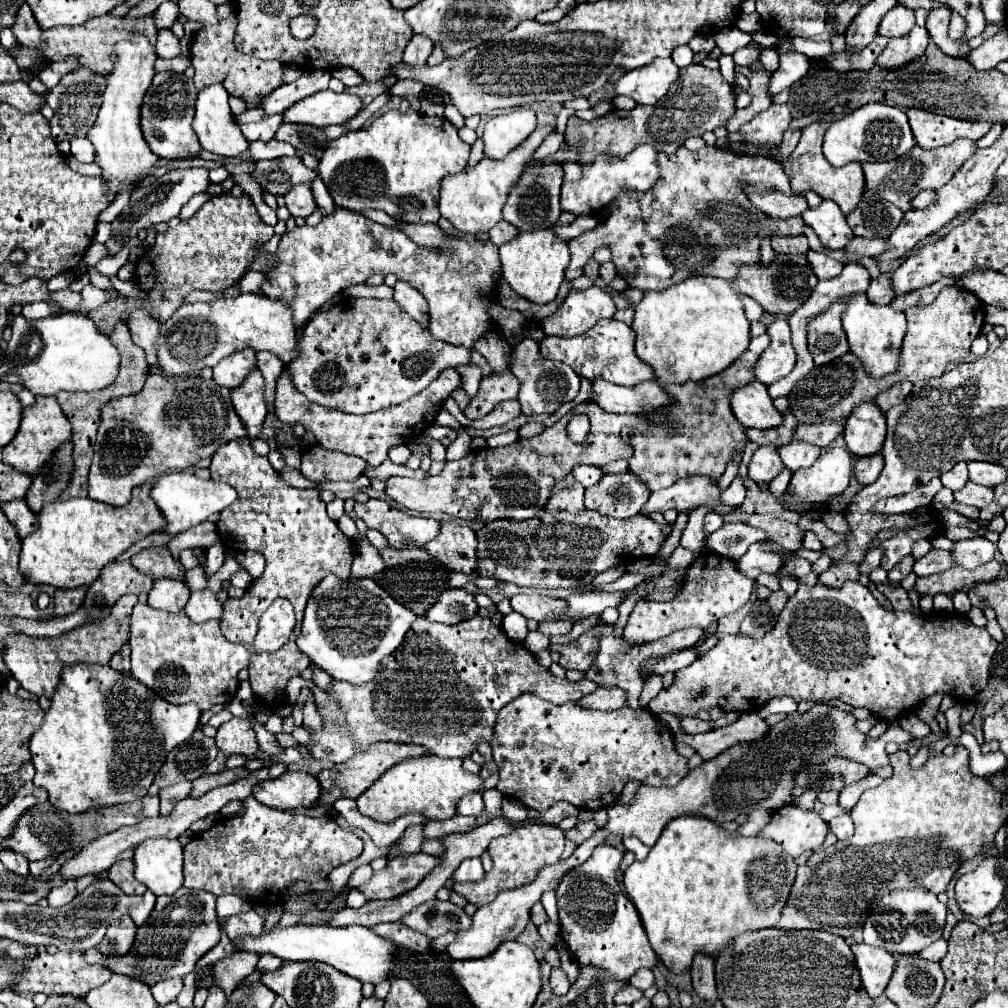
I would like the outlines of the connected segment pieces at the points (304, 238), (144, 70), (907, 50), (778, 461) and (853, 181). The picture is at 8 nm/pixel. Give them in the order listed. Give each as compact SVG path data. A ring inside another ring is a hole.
M336 208L334 214L324 216L322 222L316 226L304 224L292 232L284 232L276 252L278 268L274 272L268 272L268 282L262 284L262 292L272 300L286 302L296 318L294 326L300 328L324 302L328 302L338 292L344 292L354 284L362 284L372 274L382 274L382 276L396 274L398 280L410 282L426 298L430 308L428 328L430 328L430 334L434 334L434 338L444 340L452 346L464 346L468 350L474 350L474 344L494 328L490 308L498 304L498 278L502 272L498 246L492 244L490 240L486 242L466 240L462 236L448 234L448 232L444 232L444 236L446 236L444 246L424 248L412 242L408 236L404 236L398 228L382 226L378 222L366 220L364 216L352 210Z
M132 32L128 38L116 42L114 46L114 68L106 76L106 90L102 94L102 106L98 118L86 138L96 148L96 164L104 170L102 180L110 186L110 192L118 194L124 188L132 188L132 184L156 164L158 156L146 146L142 138L142 130L138 126L138 106L142 104L142 96L146 94L152 78L154 78L154 62L156 50L150 44L146 34Z
M918 8L918 10L914 10L914 16L916 16L914 28L900 38L890 38L888 46L884 48L884 52L876 60L878 66L898 68L898 66L902 66L902 64L906 64L906 62L924 54L924 50L930 42L930 36L928 36L928 30L926 30L928 12Z
M760 446L752 460L750 460L750 466L748 466L748 476L760 484L760 482L770 482L772 478L776 478L780 472L782 472L784 464L782 464L782 458L778 454L778 448L774 446Z
M816 122L816 124L810 124L802 130L802 138L800 138L796 150L792 152L792 156L786 160L784 172L790 178L792 192L804 194L804 192L812 190L820 198L834 200L844 214L850 214L850 210L854 210L854 206L860 202L860 196L864 192L864 172L862 172L860 162L850 162L844 168L836 168L824 158L822 136L824 136L826 128L828 128L826 122Z

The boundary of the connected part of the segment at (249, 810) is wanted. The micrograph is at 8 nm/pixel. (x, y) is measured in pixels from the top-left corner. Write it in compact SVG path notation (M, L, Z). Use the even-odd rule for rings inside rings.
M254 796L246 798L244 806L244 814L216 822L210 830L196 834L186 846L186 888L208 890L214 896L280 896L284 888L296 882L326 880L336 866L362 854L364 842L356 834L342 830L328 814L284 814L282 810L270 810Z

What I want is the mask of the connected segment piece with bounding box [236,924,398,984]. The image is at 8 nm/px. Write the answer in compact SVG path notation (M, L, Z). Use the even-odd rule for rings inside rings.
M296 924L296 926L266 930L260 936L248 934L240 936L236 940L236 946L244 952L254 952L260 956L272 954L284 962L304 962L304 960L324 962L352 978L358 978L360 982L372 982L372 984L378 984L390 976L390 972L394 970L392 954L398 950L394 944L388 944L384 938L378 938L366 926L334 928L330 924Z

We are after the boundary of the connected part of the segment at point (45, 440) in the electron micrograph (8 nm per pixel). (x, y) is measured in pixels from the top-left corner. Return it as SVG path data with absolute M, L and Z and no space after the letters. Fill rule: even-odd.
M36 396L36 402L22 410L22 422L20 422L18 434L4 448L4 462L22 470L22 472L26 472L26 474L30 474L30 476L34 476L38 472L38 468L46 462L46 458L50 458L50 454L70 438L72 438L70 422L64 416L56 398Z

